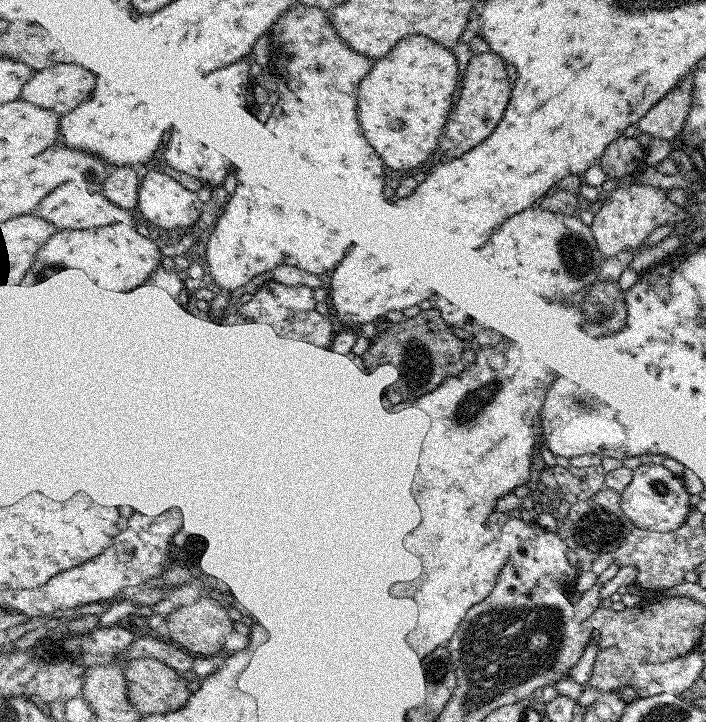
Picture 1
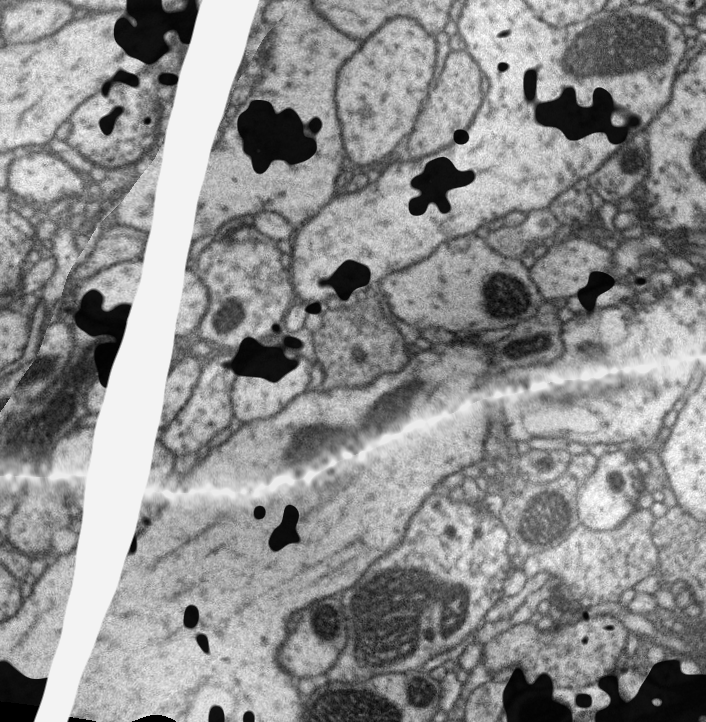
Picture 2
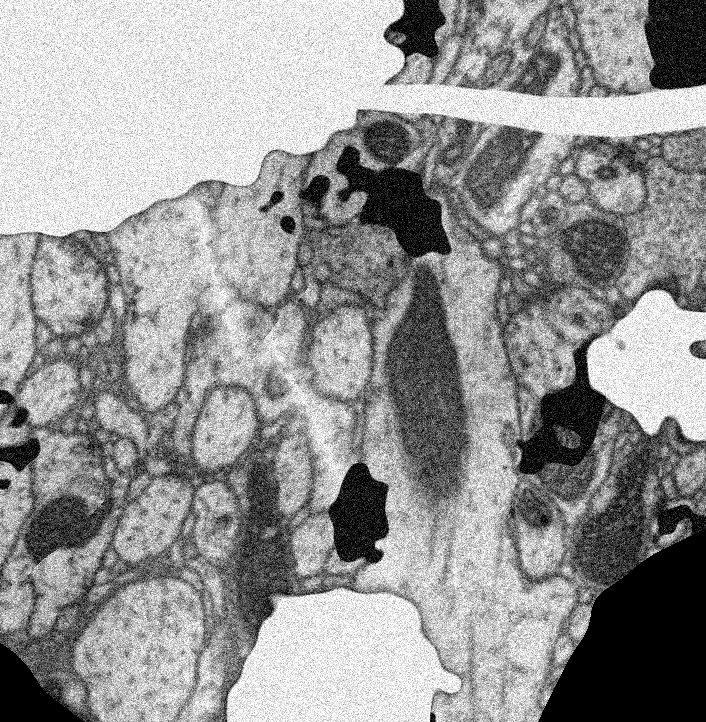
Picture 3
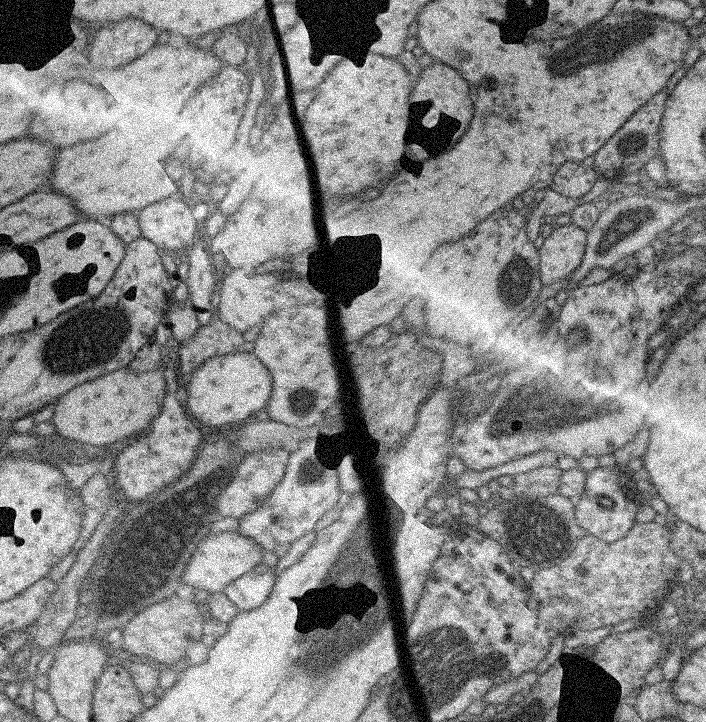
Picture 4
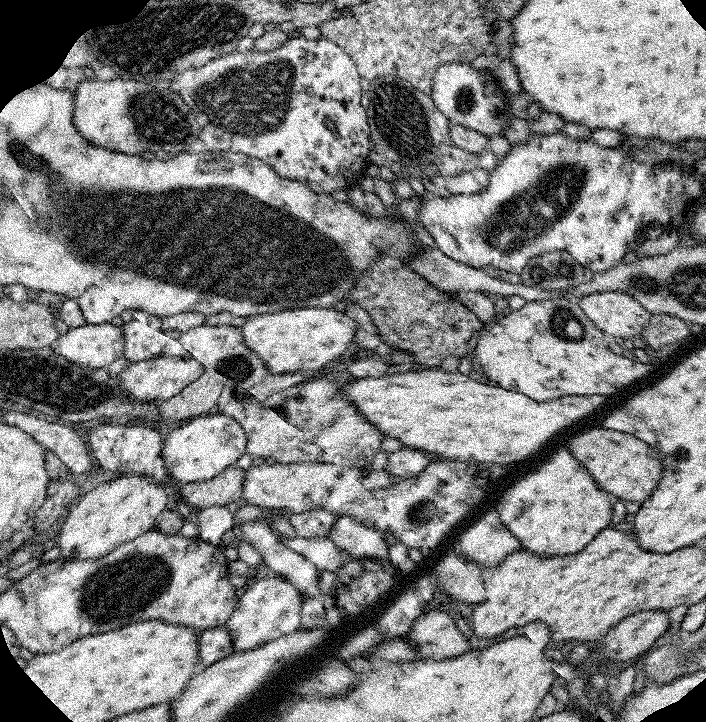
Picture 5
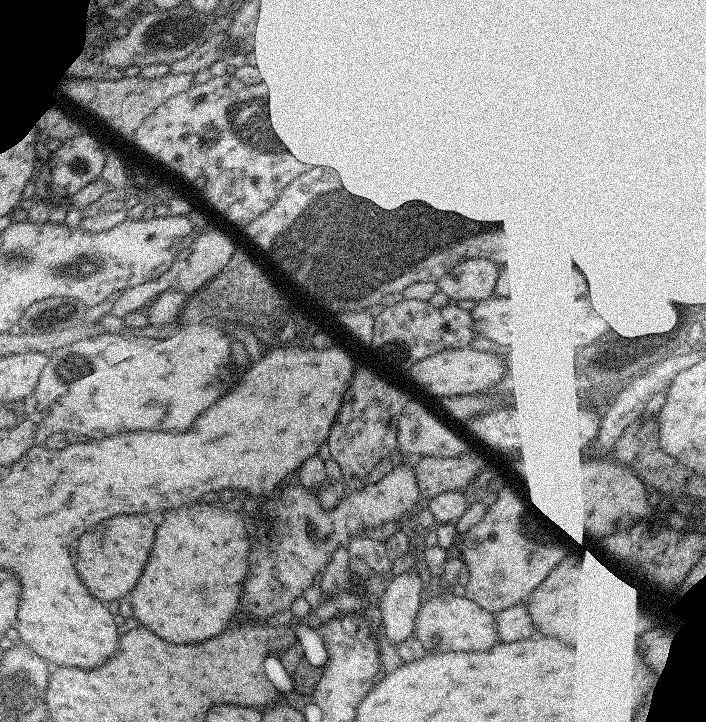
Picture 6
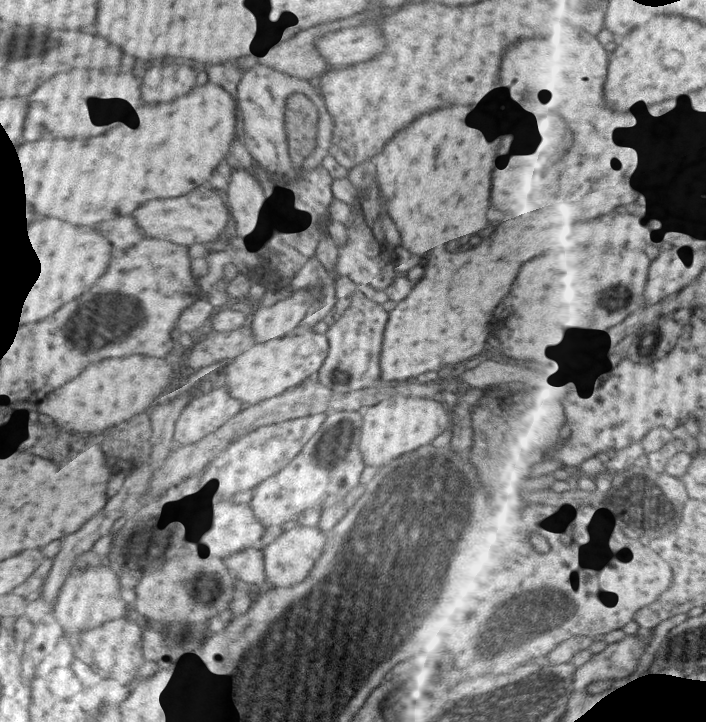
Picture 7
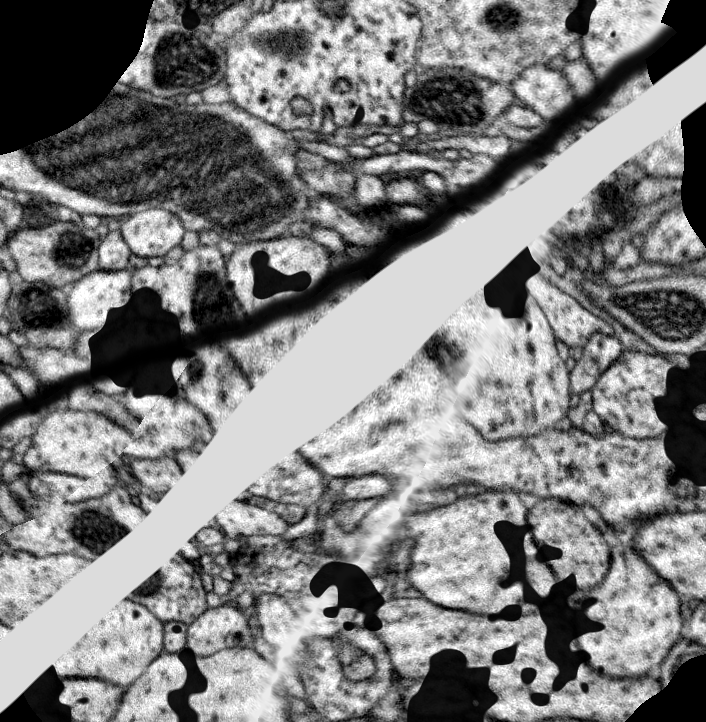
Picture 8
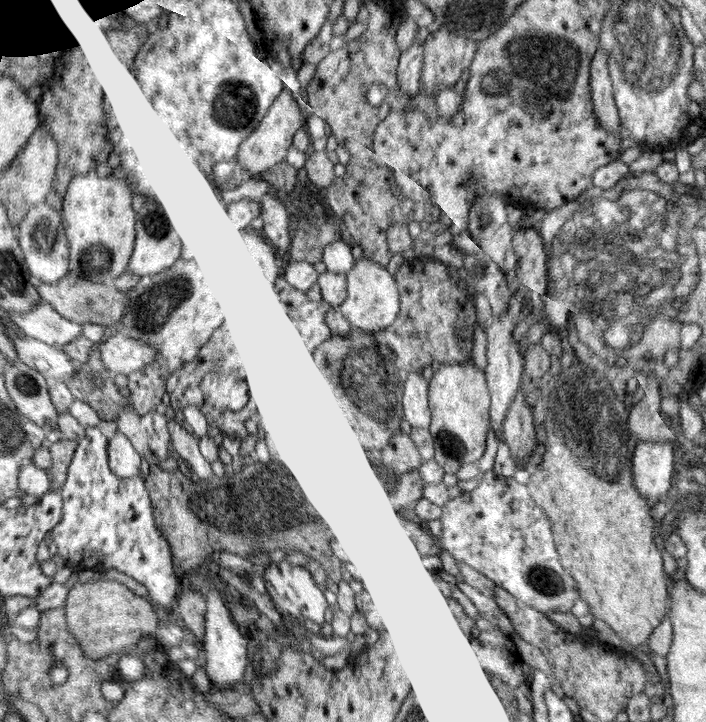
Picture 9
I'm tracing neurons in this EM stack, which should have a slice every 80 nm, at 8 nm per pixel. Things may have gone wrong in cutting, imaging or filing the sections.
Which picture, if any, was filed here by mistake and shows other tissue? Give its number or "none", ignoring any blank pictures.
9

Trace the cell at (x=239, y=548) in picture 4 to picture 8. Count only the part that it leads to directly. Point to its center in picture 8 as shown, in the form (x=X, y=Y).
(x=96, y=297)

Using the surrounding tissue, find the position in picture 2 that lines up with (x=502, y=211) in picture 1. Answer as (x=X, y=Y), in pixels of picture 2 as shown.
(x=432, y=237)

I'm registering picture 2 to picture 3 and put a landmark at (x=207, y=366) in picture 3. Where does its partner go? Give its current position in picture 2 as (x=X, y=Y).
(x=229, y=253)

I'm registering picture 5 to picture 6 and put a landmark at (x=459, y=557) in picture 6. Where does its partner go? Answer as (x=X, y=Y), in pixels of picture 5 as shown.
(x=227, y=562)

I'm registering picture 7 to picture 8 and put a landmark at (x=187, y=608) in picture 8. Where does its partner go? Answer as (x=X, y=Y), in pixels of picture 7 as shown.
(x=155, y=257)

